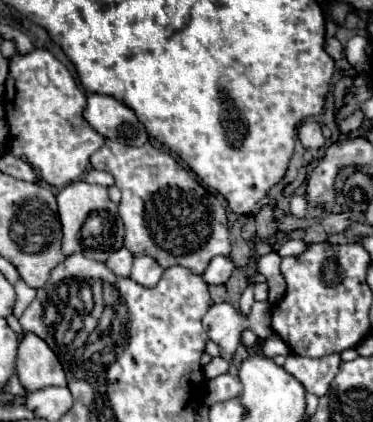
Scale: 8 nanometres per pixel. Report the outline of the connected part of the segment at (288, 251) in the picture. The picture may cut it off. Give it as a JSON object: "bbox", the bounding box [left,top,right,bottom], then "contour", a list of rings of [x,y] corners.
{"bbox":[278,240,310,256],"contour":[[[288,240],[288,242],[278,250],[278,254],[280,254],[280,256],[298,256],[298,254],[306,252],[308,246],[310,246],[310,242],[306,242],[306,240]]]}

